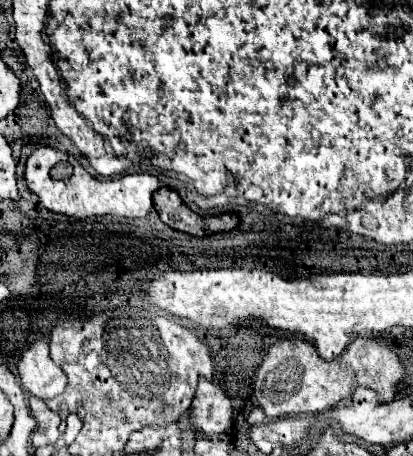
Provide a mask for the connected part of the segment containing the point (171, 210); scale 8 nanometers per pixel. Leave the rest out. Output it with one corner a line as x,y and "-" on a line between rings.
162,186
154,194
154,204
156,204
156,210
158,210
162,222
166,222
170,228
182,230
182,232
192,234
192,236
206,236
206,234
212,234
212,232
232,230
240,222
240,216
234,214
234,212
200,216
200,214
192,212
182,202
182,198
178,196
176,190
172,190
168,186

